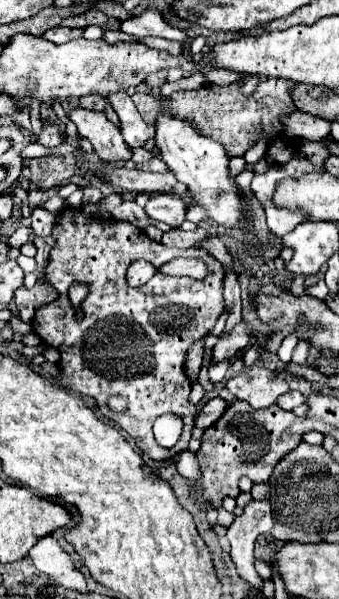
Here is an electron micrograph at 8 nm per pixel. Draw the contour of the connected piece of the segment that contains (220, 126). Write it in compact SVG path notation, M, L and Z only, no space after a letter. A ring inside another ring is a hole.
M269 78L257 86L255 98L243 98L237 86L215 86L215 84L203 86L199 90L177 90L167 100L153 98L144 93L136 93L131 98L134 104L137 104L139 112L143 114L145 122L155 124L157 116L165 112L175 118L189 120L203 136L223 142L223 146L227 146L227 154L233 158L233 156L243 156L251 146L255 146L255 142L263 132L277 134L283 130L279 116L295 110L289 96L291 86L293 82L281 78Z

